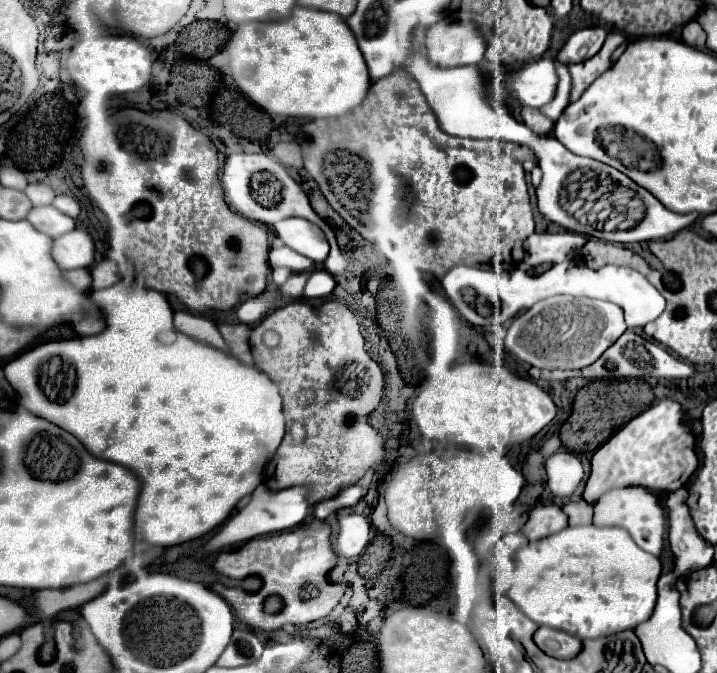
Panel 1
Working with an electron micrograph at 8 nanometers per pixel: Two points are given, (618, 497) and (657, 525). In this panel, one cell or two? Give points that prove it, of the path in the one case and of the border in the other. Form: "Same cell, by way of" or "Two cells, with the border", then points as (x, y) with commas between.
Same cell, by way of (654, 516)

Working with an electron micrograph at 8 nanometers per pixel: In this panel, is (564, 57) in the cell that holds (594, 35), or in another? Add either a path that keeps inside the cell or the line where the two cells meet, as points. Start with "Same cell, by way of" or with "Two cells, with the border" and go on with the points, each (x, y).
Same cell, by way of (587, 33)

